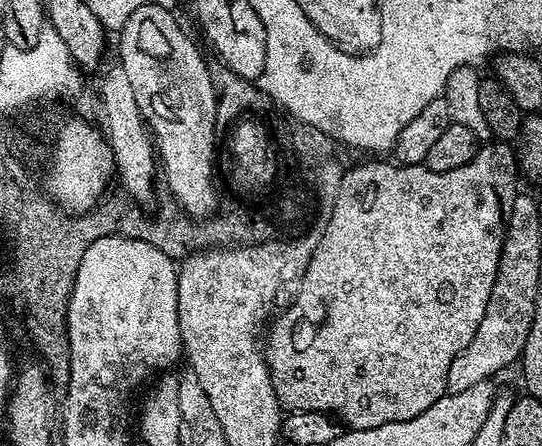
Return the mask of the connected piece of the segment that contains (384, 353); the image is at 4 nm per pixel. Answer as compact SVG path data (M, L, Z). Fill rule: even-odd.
M507 140L488 141L480 145L477 156L473 156L465 168L453 168L453 172L433 172L425 164L404 166L394 161L363 162L352 170L344 169L329 224L309 260L303 277L303 288L294 302L280 313L283 315L276 320L275 327L265 334L267 367L280 407L291 412L322 410L334 416L342 425L344 422L344 427L372 430L381 428L381 424L413 420L413 416L421 416L425 408L433 408L433 404L443 398L447 393L449 364L453 364L469 340L473 340L473 332L477 332L477 324L481 324L481 316L485 316L485 304L489 304L489 292L493 288L493 280L497 280L509 212L513 212L513 200L521 193L521 167L516 147L514 150L511 146L514 145Z

